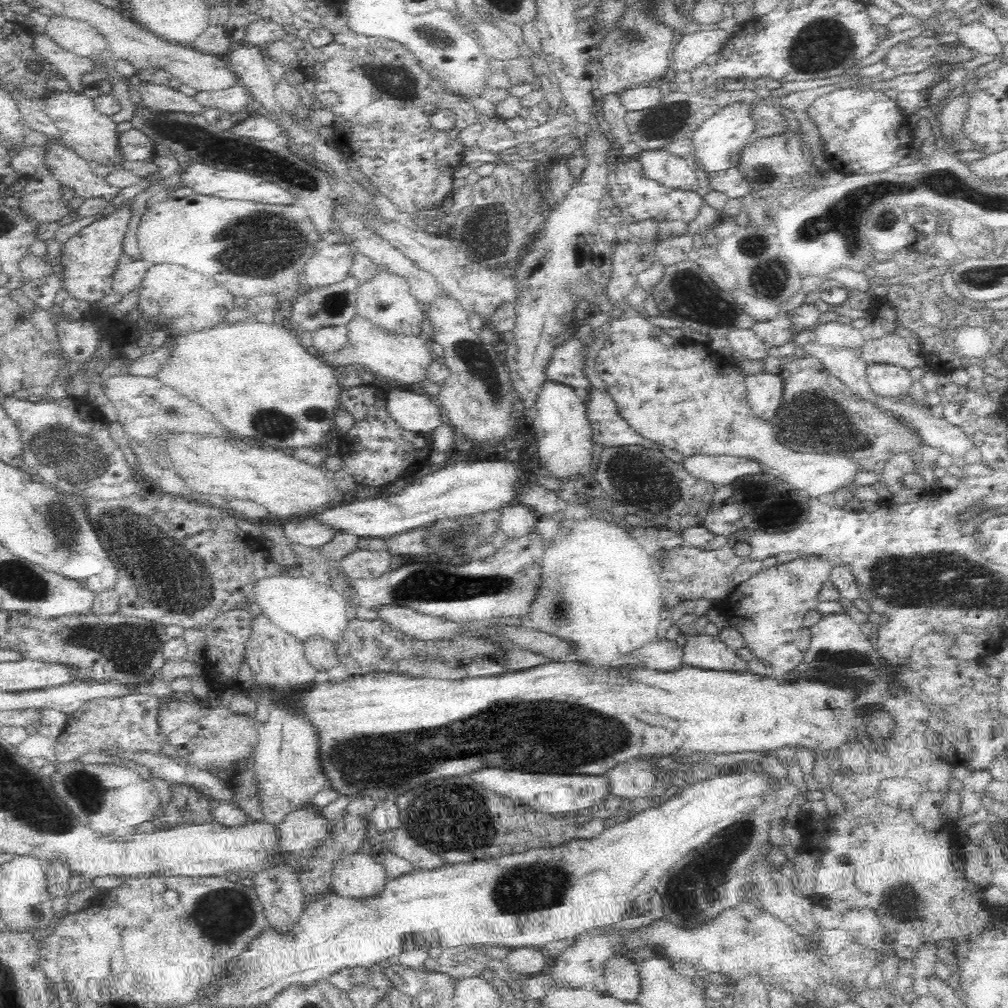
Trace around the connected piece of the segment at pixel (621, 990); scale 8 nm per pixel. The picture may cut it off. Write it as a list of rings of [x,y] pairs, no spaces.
[[[622,954],[605,966],[603,989],[606,994],[626,1003],[637,1003],[641,990],[639,957]]]

